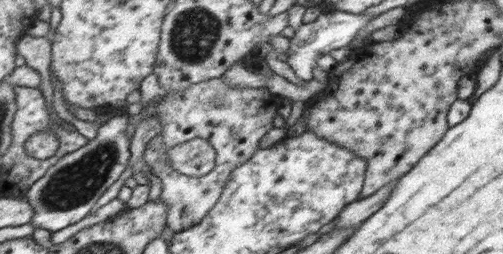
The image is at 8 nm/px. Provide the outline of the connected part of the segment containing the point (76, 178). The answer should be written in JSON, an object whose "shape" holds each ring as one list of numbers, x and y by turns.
{"shape":[[127,114,112,116,102,122,93,139,88,140,81,148,61,157,44,175,36,180,26,191,25,201,31,207,28,223,48,232,59,232,60,229,82,220,98,198,126,169,130,151,130,138,124,132,129,124]]}

